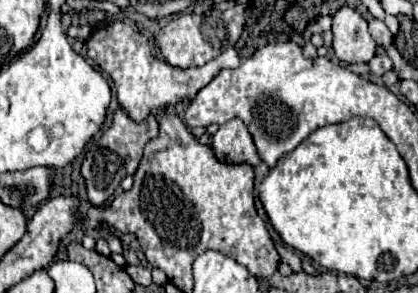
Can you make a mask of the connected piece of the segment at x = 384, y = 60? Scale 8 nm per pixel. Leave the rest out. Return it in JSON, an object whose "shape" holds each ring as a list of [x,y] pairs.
{"shape":[[[375,54],[375,56],[373,56],[373,60],[369,60],[369,62],[367,62],[367,66],[369,66],[371,74],[375,74],[375,76],[381,76],[383,72],[393,70],[391,58],[389,58],[387,54]]]}

